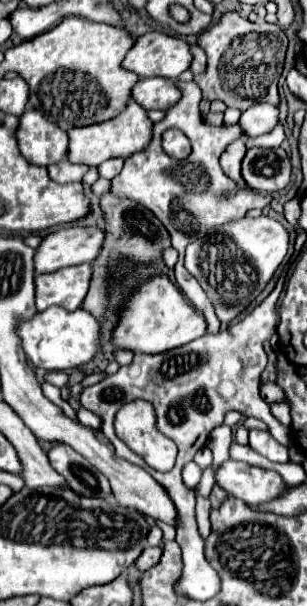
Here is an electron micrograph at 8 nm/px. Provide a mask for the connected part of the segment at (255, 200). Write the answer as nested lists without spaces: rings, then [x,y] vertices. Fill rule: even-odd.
[[[177,82],[177,86],[181,88],[181,94],[183,94],[181,100],[173,108],[169,108],[167,116],[159,124],[153,126],[153,140],[151,140],[149,148],[145,152],[133,154],[125,160],[121,174],[117,174],[111,180],[109,192],[121,200],[123,198],[137,200],[141,206],[151,210],[161,220],[161,224],[167,228],[167,232],[171,234],[171,244],[179,252],[179,262],[175,266],[177,286],[193,302],[193,306],[203,312],[203,316],[209,324],[207,330],[215,334],[215,332],[219,332],[219,318],[215,316],[215,308],[213,308],[211,300],[207,298],[207,294],[203,292],[203,288],[199,286],[199,282],[183,266],[185,248],[197,236],[203,236],[207,230],[217,228],[221,224],[227,224],[231,220],[243,218],[247,214],[247,210],[251,210],[251,208],[269,206],[271,200],[269,200],[269,196],[255,194],[255,192],[239,192],[237,190],[235,194],[231,194],[231,190],[235,190],[237,186],[221,170],[219,156],[225,152],[225,148],[231,142],[243,138],[243,128],[239,124],[233,124],[233,126],[207,124],[201,116],[201,110],[199,110],[199,102],[203,98],[199,86],[195,82]],[[169,128],[177,128],[189,138],[191,154],[187,158],[177,160],[177,158],[171,158],[169,154],[163,152],[161,134]],[[181,164],[183,164],[183,180],[181,180]],[[175,198],[177,198],[177,212],[175,212]]]

